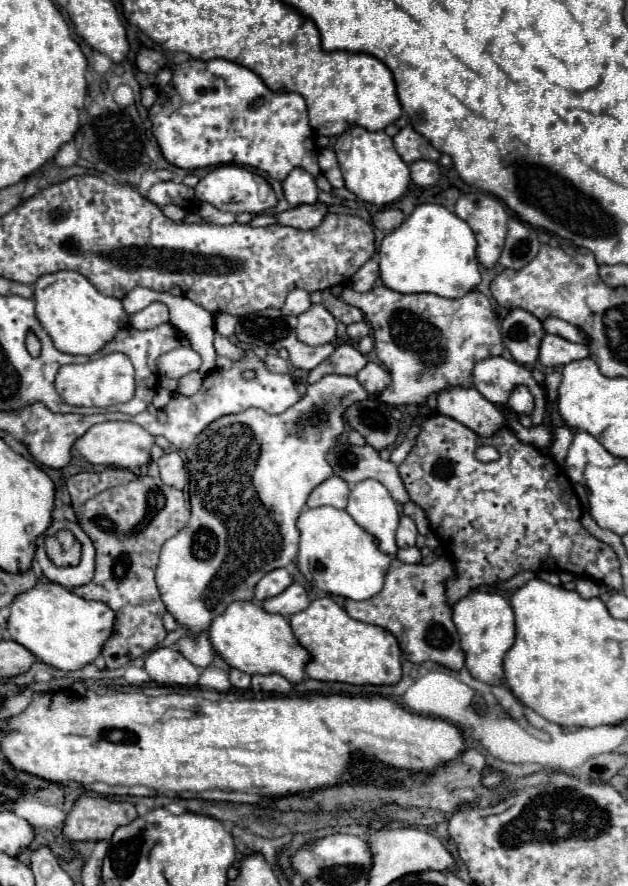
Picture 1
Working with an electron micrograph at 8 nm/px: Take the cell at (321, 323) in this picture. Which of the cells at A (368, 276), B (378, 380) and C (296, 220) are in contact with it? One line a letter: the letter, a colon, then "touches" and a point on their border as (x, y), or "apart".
A: apart
B: apart
C: apart

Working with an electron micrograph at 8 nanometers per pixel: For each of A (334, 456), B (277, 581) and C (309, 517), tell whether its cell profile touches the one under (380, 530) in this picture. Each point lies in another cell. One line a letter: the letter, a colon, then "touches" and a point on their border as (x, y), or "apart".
A: touches (382, 484)
B: apart
C: touches (368, 533)

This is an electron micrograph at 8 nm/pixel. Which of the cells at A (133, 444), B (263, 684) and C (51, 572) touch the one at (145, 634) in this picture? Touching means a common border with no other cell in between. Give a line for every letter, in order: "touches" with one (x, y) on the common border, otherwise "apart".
A: touches (121, 468)
B: apart
C: touches (94, 555)

